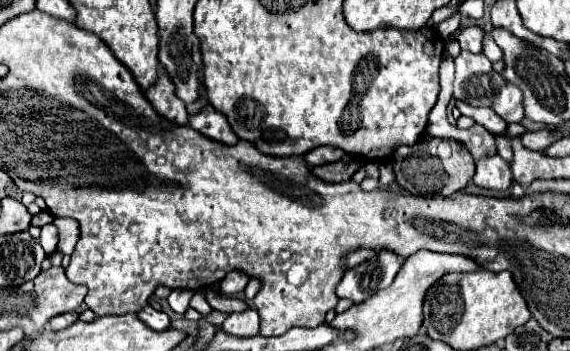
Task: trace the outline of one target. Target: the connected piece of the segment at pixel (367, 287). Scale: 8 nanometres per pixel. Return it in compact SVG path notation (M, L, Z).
M380 251L376 261L366 261L354 269L348 269L336 289L336 295L358 305L376 291L388 287L394 281L400 265L402 261L396 253Z

